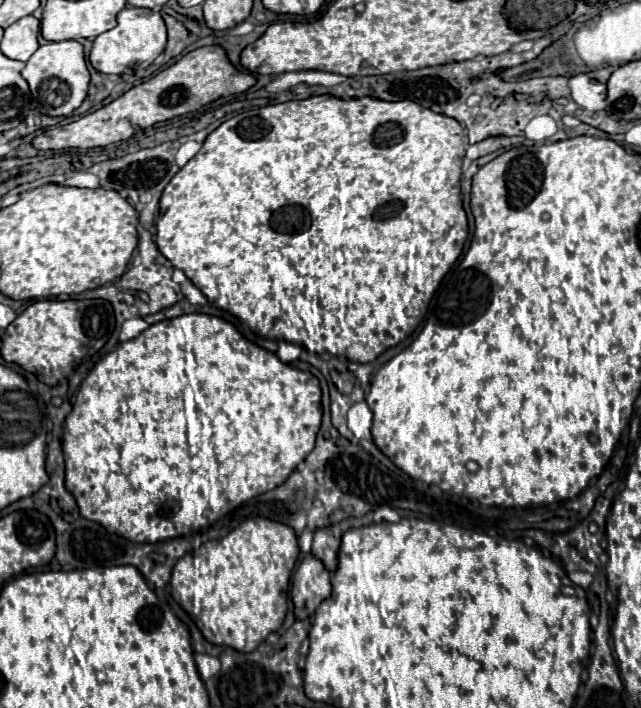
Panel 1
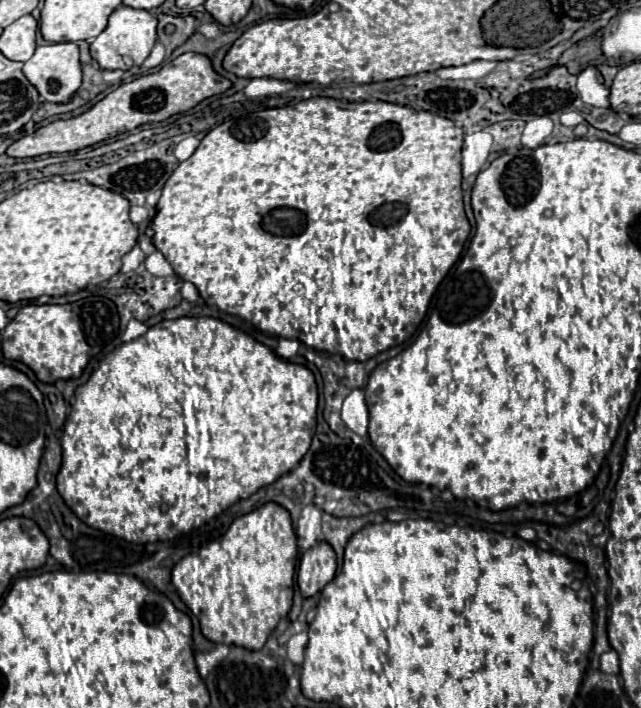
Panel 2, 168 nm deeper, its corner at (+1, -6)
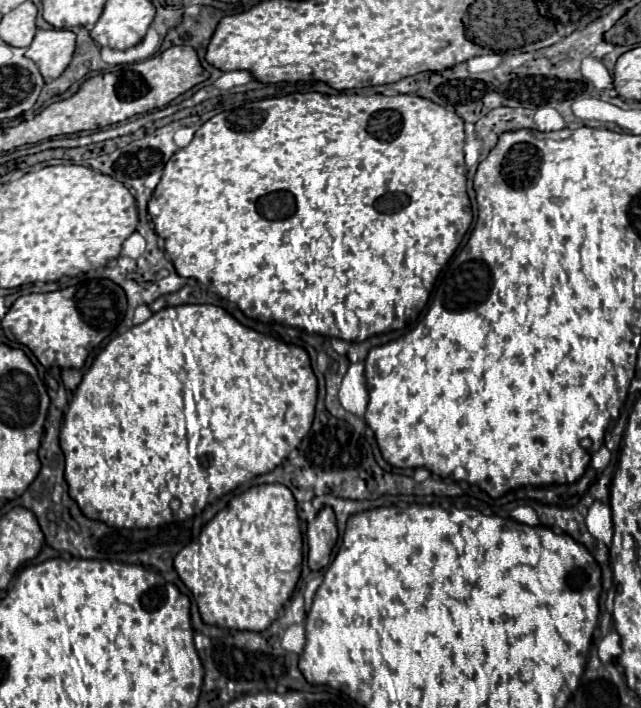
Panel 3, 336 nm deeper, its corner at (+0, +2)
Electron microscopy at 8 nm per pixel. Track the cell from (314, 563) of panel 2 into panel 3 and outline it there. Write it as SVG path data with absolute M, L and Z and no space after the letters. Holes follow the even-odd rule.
M322 507L314 521L308 523L308 565L312 571L318 571L330 563L332 547L336 545L338 531L336 531L336 517L332 507Z

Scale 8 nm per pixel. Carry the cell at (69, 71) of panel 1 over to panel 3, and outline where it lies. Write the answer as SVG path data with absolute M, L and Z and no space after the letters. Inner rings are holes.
M38 29L26 55L38 65L42 77L56 79L72 61L76 35L70 29Z

